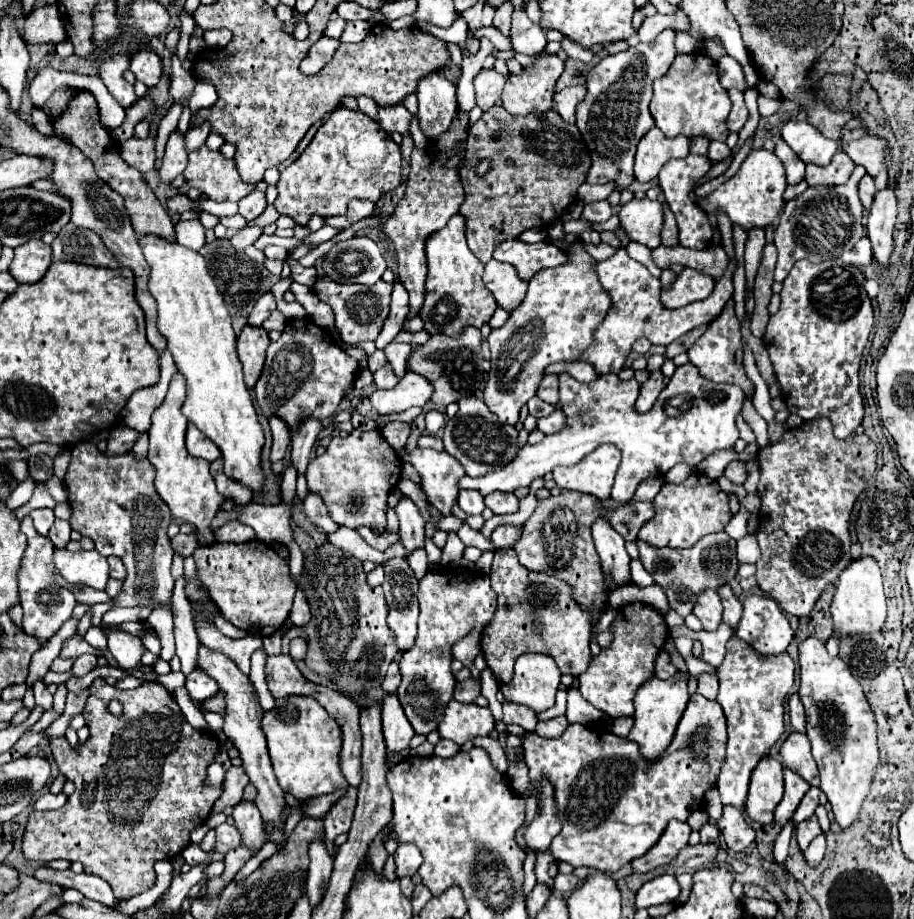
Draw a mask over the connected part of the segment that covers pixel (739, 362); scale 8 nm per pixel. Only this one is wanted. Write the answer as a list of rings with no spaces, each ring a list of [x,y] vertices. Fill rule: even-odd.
[[[729,300],[729,304],[723,308],[723,312],[709,324],[707,332],[693,344],[693,348],[687,354],[689,354],[689,362],[699,368],[701,376],[705,376],[713,382],[721,382],[721,384],[735,384],[747,396],[753,396],[755,386],[743,370],[743,346],[741,346],[739,320],[733,310],[733,300]]]

